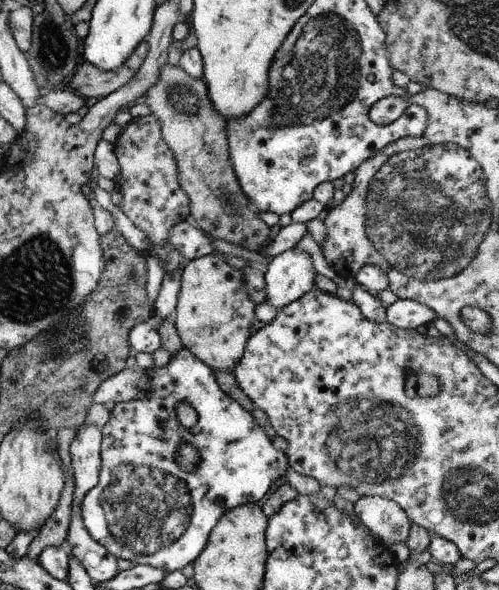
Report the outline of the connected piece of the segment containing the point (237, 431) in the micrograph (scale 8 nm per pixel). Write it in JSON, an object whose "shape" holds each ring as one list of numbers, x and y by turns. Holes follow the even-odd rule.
{"shape":[[181,347,181,350,172,356,167,365,157,368,152,367,147,371,148,381,150,384,149,390,144,397,136,398,127,402,116,403,113,410,110,411,109,421,101,428,102,429,102,445,100,448,100,457,102,458,102,465,100,468,98,483,85,495,82,500,81,510,82,519,85,528,89,531,101,546,117,558,131,560,134,565,151,565,157,569,165,572,181,571,187,564,195,561,197,557,203,552,205,545,208,544,208,538,218,524,221,517,229,509,235,509,241,502,243,504,256,503,261,500,271,486,281,480,287,474,289,463,287,462,288,455,283,452,277,452,271,446,271,440,266,435,263,436,263,428,255,422,254,416,245,410,236,400,233,400,229,395,226,395,221,387,217,384,216,374,212,367,207,366,201,362,188,348],[179,403,189,403,197,411,197,424,191,428,185,428,179,421,176,415,176,406],[190,444,195,447,198,452,199,462,196,467,187,472,181,468,180,464,176,462,176,455,178,454,177,446]]}

